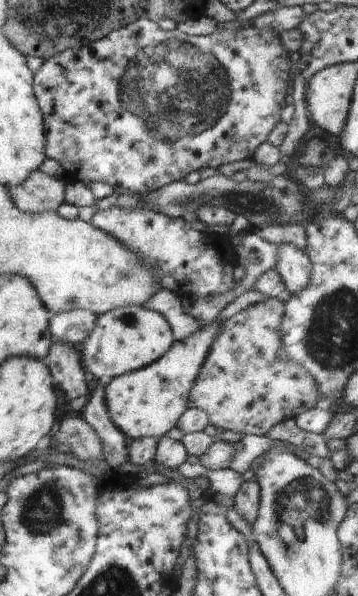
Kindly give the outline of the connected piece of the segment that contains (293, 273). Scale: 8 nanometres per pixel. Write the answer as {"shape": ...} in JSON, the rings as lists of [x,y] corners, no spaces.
{"shape":[[[291,243],[278,246],[279,255],[275,268],[280,273],[288,294],[296,296],[310,284],[310,259],[307,253]]]}

